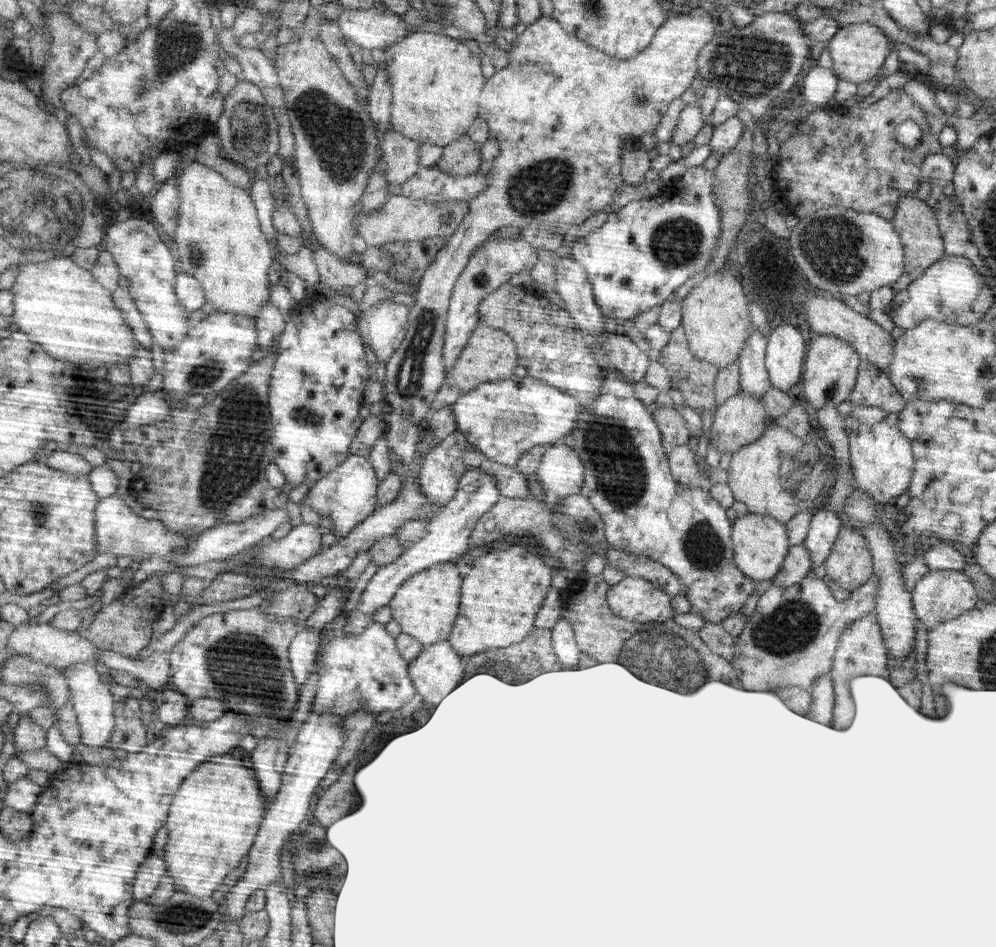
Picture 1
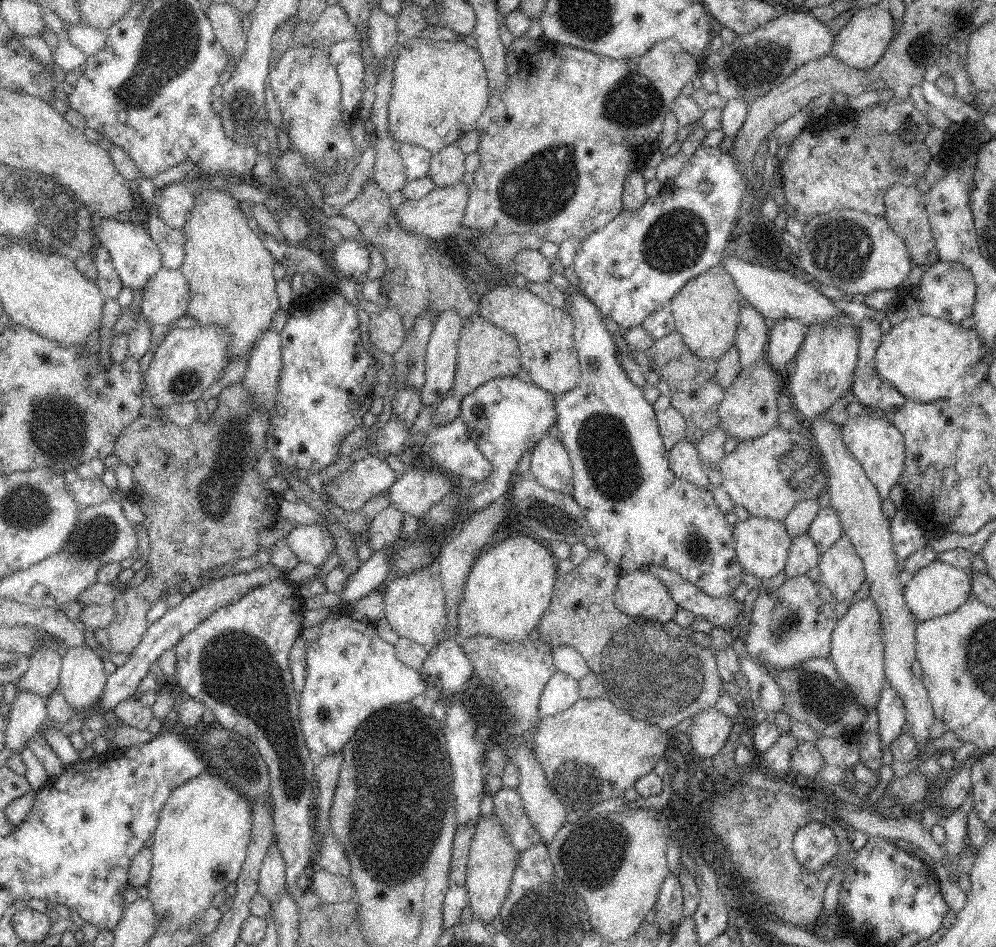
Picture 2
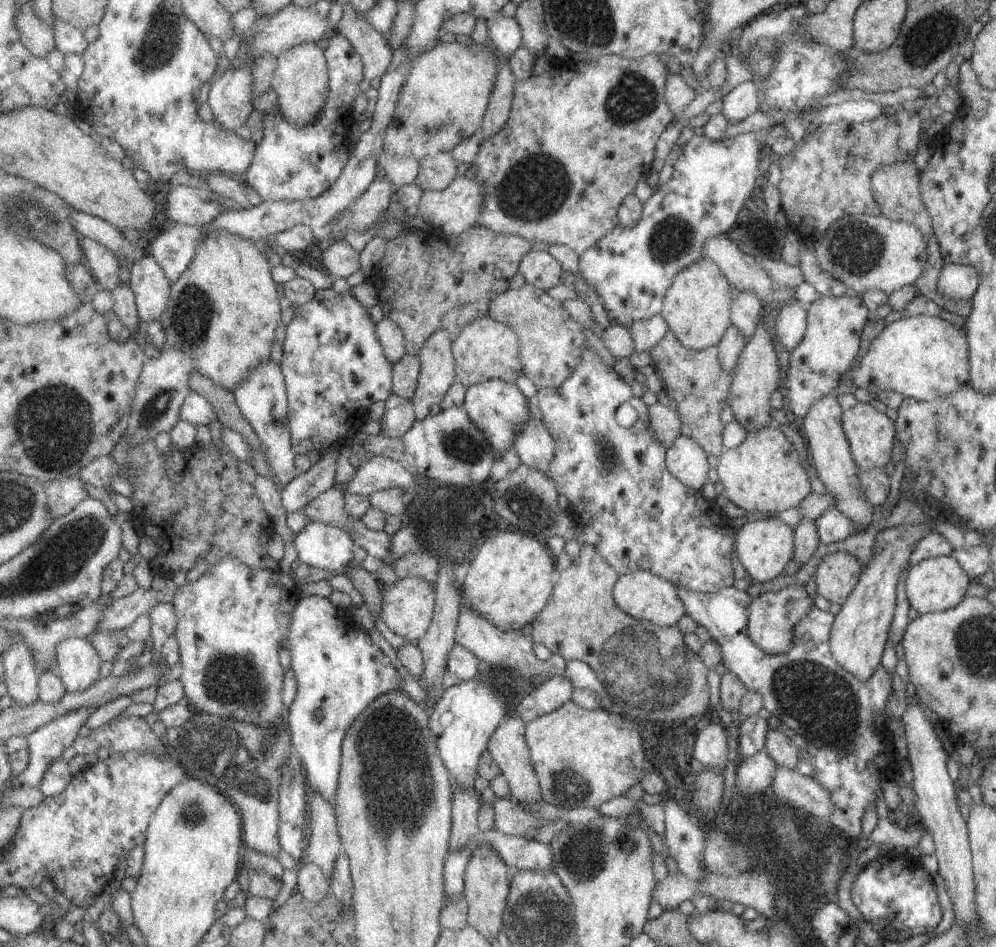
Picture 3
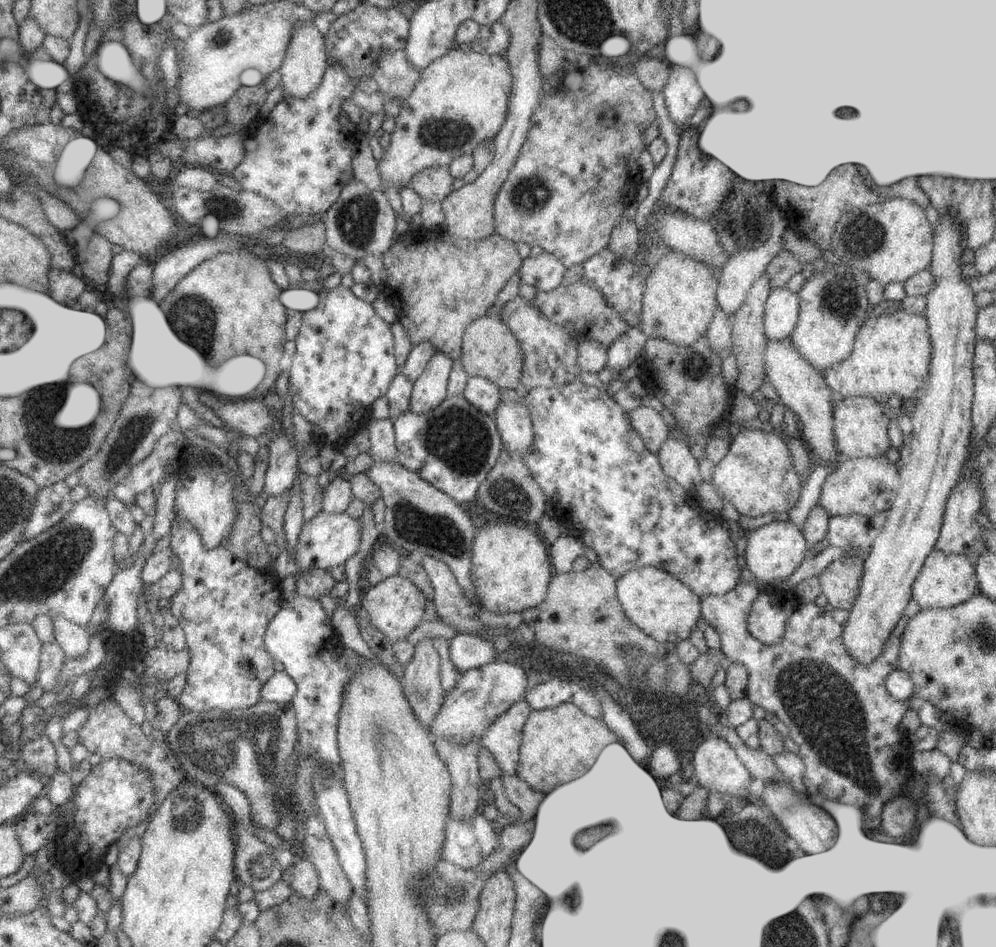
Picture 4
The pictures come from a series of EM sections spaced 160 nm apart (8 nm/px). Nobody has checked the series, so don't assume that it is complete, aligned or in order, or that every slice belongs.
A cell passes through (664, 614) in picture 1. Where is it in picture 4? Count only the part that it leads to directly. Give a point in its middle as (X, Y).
(658, 603)

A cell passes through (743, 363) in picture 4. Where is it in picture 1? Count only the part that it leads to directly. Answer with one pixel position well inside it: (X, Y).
(740, 420)

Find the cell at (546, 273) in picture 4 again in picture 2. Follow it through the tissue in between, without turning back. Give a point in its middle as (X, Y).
(536, 268)

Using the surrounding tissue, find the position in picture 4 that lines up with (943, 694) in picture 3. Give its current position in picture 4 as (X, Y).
(947, 696)

